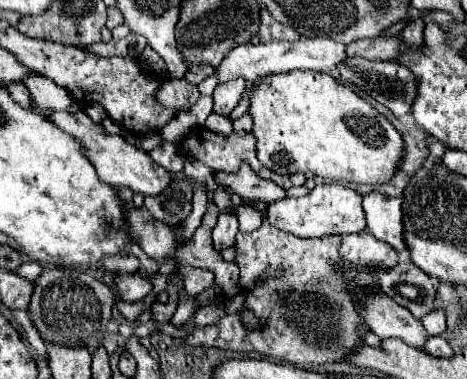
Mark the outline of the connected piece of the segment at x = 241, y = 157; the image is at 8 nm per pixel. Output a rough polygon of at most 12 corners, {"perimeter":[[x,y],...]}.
{"perimeter":[[195,127],[183,151],[213,171],[249,165],[283,187],[285,177],[255,157],[255,137],[221,137]]}

